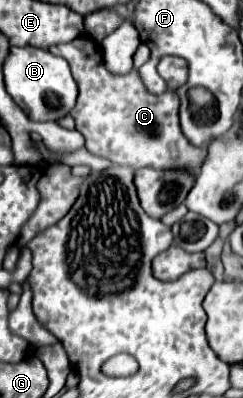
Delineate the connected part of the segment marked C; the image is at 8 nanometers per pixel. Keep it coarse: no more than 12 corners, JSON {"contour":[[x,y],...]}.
{"contour":[[87,35],[49,51],[79,87],[71,117],[115,165],[199,171],[179,99],[111,75]]}

